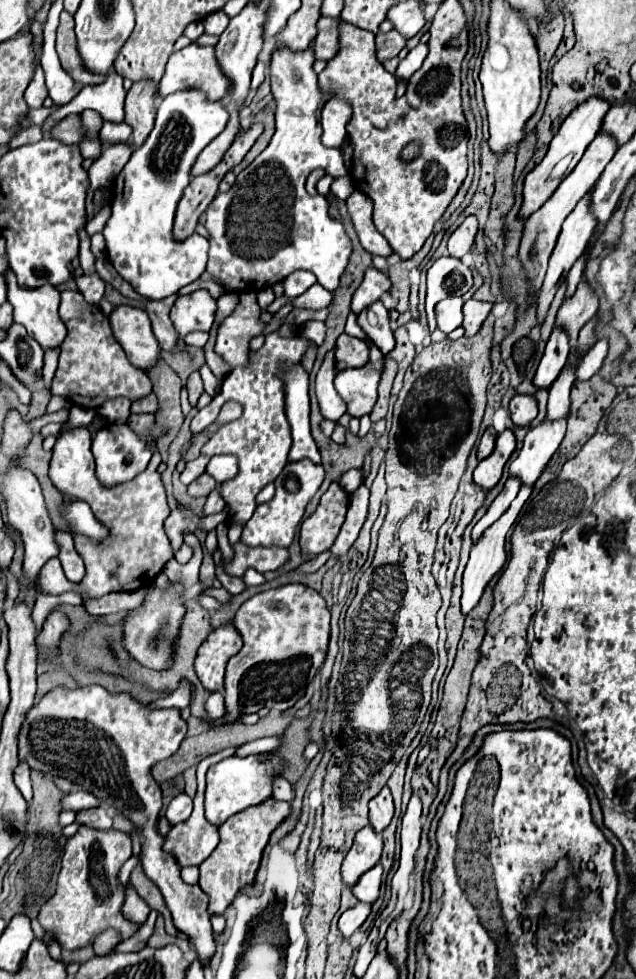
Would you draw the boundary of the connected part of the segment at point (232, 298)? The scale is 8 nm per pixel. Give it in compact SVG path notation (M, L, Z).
M223 293L217 299L217 312L215 322L221 324L226 317L230 316L236 305L238 305L239 294L238 293Z

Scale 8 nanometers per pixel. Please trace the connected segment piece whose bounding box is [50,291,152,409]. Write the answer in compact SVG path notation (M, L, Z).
M80 291L60 293L60 317L68 327L68 337L60 347L58 373L54 375L52 395L62 395L78 407L98 409L104 401L112 397L128 397L136 401L152 391L152 381L144 371L138 371L128 363L126 353L114 339L110 329L110 319L102 315L100 307L86 303Z

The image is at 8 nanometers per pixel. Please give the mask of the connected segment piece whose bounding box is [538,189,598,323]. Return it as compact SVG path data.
M592 189L578 201L578 205L574 207L574 211L566 217L566 221L564 221L564 225L562 225L562 231L560 231L558 243L556 243L556 247L554 247L554 253L552 253L552 257L550 257L548 273L546 273L546 279L544 279L544 285L542 285L542 289L540 289L540 297L538 297L538 321L540 321L540 323L544 321L544 317L546 317L546 313L548 313L548 307L550 307L550 303L552 303L552 299L554 299L554 293L556 293L556 289L558 289L558 285L560 285L560 279L566 277L566 273L570 271L570 267L572 267L572 265L576 263L576 259L584 253L584 249L586 249L586 245L588 245L588 239L590 239L592 233L594 233L594 227L596 227L598 219L596 219L596 217L592 215L592 211L590 211L590 199L592 199Z

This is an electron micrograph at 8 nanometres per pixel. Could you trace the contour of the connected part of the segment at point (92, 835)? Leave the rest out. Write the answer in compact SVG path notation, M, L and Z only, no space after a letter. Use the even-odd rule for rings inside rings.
M82 825L76 835L66 841L56 895L46 901L38 915L42 927L56 931L60 947L70 951L80 949L92 943L104 929L120 931L122 939L138 931L138 925L122 917L124 889L118 883L118 871L128 857L132 857L132 841L126 833L116 829L96 831Z

